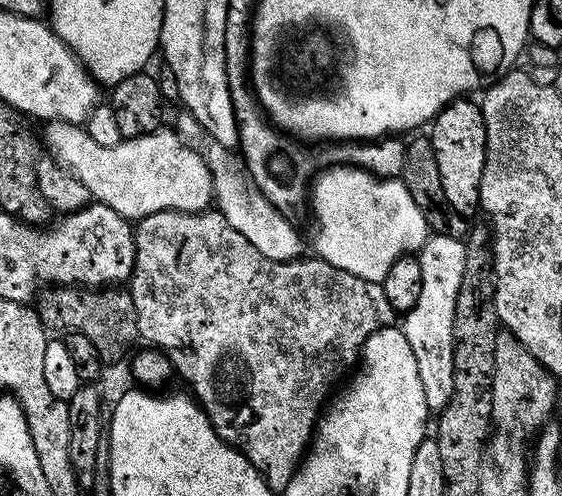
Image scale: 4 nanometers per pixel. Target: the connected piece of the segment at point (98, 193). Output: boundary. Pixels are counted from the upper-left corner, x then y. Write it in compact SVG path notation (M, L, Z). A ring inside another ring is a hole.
M50 121L46 127L46 147L52 158L61 167L65 167L83 183L91 200L108 205L116 209L126 219L137 221L146 215L157 211L182 211L198 214L207 210L213 204L214 182L211 171L207 167L206 159L201 152L178 134L177 130L159 129L146 135L136 136L134 139L123 138L122 142L109 147L96 145L92 137L88 137L85 126L77 123L60 123Z

